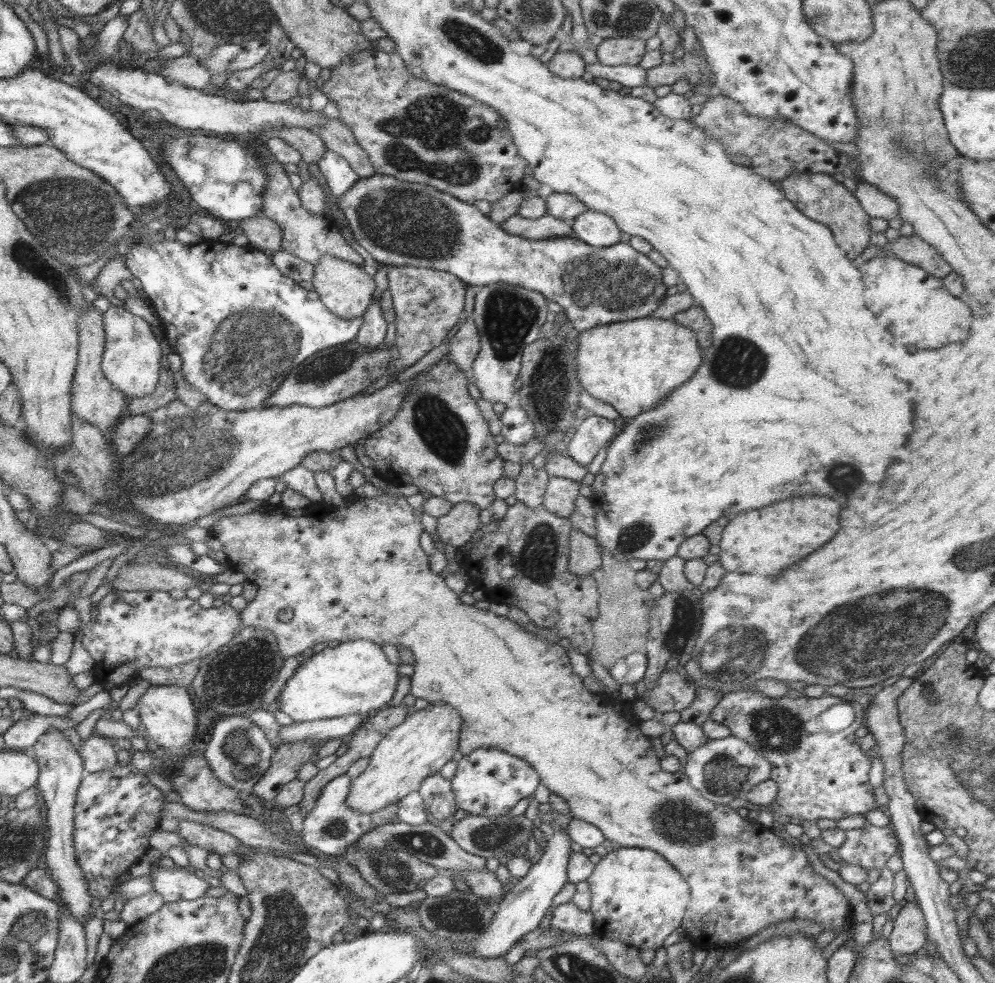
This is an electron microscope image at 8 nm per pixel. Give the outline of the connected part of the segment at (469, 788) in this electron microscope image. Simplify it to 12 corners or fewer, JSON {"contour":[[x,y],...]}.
{"contour":[[479,747],[458,762],[457,809],[493,818],[533,796],[539,774]]}

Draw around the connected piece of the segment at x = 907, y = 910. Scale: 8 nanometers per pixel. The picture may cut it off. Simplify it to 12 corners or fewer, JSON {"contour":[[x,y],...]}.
{"contour":[[911,898],[893,920],[894,954],[916,954],[926,944],[927,924]]}

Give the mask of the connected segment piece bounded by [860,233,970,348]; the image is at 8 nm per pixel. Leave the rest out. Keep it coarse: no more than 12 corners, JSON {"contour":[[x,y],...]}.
{"contour":[[883,254],[860,266],[866,307],[902,344],[966,336],[970,308],[943,279]]}

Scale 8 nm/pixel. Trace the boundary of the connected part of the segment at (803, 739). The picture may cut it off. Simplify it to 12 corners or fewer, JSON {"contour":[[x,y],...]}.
{"contour":[[728,692],[709,720],[763,753],[783,825],[878,809],[872,768],[820,714],[842,698]]}

